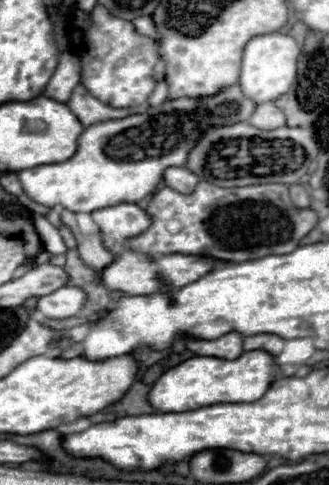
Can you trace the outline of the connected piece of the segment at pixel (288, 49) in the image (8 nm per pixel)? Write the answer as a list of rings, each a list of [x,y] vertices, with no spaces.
[[[274,32],[266,36],[254,36],[244,50],[244,60],[242,60],[242,74],[240,74],[240,86],[242,92],[254,100],[256,104],[262,102],[274,102],[278,96],[286,94],[296,80],[296,68],[298,68],[298,56],[300,56],[300,46],[296,40],[288,34]]]

